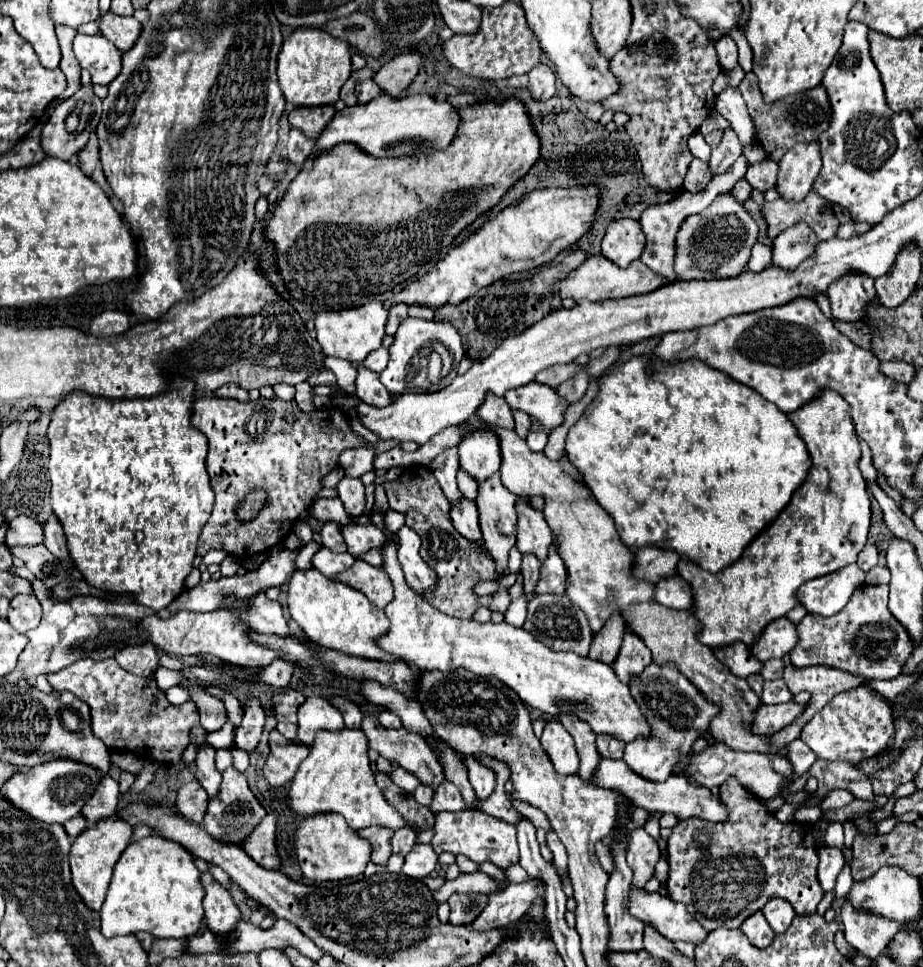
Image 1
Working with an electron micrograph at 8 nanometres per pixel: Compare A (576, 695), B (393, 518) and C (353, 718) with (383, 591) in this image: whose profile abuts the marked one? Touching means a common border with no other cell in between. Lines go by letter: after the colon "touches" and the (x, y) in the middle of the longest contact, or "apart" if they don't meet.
A: touches (392, 585)
B: apart
C: apart

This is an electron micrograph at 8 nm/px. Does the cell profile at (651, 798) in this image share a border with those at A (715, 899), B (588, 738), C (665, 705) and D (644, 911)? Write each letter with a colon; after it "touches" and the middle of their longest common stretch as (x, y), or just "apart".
A: touches (709, 819)
B: touches (593, 770)
C: touches (642, 776)
D: apart

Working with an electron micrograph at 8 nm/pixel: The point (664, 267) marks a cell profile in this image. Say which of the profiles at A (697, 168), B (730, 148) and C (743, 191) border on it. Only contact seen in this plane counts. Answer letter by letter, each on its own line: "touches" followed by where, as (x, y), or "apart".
A: touches (701, 189)
B: touches (728, 168)
C: touches (735, 183)

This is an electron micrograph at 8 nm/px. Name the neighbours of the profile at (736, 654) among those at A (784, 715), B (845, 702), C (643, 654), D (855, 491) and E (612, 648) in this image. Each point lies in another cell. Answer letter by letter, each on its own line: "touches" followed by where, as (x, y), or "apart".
A: apart
B: apart
C: apart
D: touches (733, 643)
E: apart

